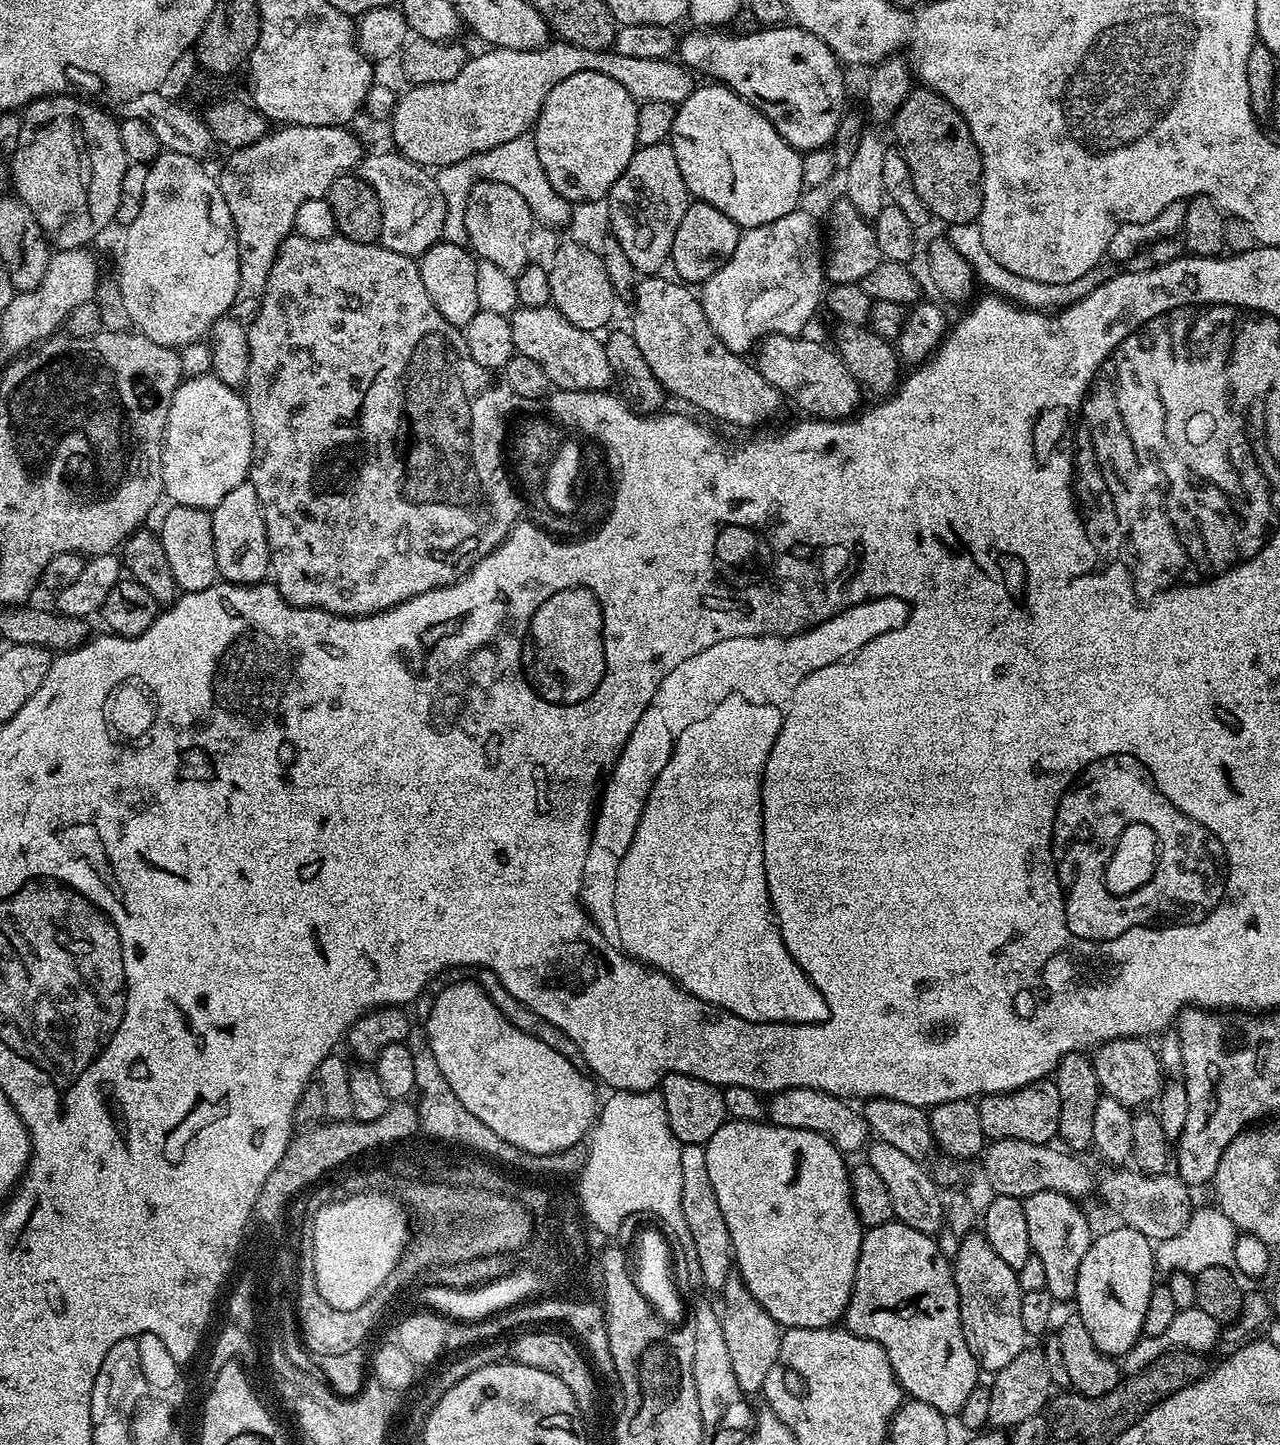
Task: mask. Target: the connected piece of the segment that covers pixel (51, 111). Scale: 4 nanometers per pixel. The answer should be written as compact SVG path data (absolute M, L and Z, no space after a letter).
M79 95L44 96L23 109L20 116L22 134L18 146L10 153L10 184L34 214L38 226L57 249L82 248L109 223L116 219L122 194L122 174L126 174L129 160L122 150L120 125L100 108L87 104Z

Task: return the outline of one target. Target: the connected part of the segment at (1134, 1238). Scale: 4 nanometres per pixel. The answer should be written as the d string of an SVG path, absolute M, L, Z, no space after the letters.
M1115 1227L1101 1236L1099 1233L1090 1250L1086 1250L1086 1258L1082 1258L1082 1266L1078 1266L1074 1307L1086 1330L1090 1330L1094 1346L1108 1356L1122 1358L1141 1339L1146 1305L1150 1302L1158 1269L1153 1256L1153 1241L1133 1228Z

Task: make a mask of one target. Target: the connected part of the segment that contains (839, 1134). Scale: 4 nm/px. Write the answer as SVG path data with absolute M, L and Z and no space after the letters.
M791 1088L771 1093L766 1104L766 1116L778 1126L797 1128L798 1130L814 1130L822 1134L839 1152L851 1154L865 1147L870 1140L870 1129L864 1120L863 1111L859 1107L851 1108L847 1099L832 1096L822 1090L809 1088Z

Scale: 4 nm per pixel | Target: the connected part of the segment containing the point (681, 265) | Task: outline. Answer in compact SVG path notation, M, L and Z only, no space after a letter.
M689 203L686 214L682 214L682 223L678 226L678 234L674 234L674 246L670 268L683 283L689 286L703 285L734 254L740 241L741 227L734 223L722 210L709 204Z

